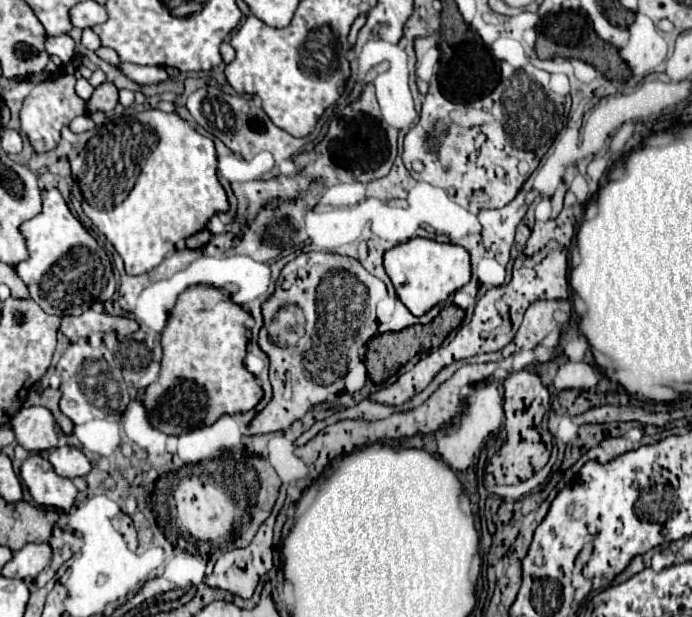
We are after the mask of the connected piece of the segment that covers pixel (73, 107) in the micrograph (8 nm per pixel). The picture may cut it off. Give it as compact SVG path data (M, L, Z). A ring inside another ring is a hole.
M64 74L60 78L42 80L42 82L34 84L30 94L26 96L22 110L20 110L20 122L22 122L20 130L28 136L36 154L44 154L44 152L56 148L60 142L60 130L66 124L70 124L74 118L88 114L88 104L86 104L86 100L82 100L76 94L74 86L76 86L76 76Z

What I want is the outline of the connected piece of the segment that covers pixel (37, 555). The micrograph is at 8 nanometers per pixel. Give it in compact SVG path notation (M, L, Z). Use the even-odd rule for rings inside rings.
M48 542L26 544L18 552L14 552L12 560L2 568L2 576L6 578L36 578L50 562L52 548Z

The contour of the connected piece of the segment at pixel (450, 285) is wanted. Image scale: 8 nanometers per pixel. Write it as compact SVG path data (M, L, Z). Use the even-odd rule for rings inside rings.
M410 238L384 254L384 268L402 304L414 314L424 316L438 302L470 282L470 256L462 246L440 244L426 238Z

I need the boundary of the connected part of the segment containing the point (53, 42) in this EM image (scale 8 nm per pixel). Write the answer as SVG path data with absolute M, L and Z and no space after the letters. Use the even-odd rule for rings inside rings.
M60 34L60 36L50 36L46 40L46 50L52 56L58 56L62 62L68 62L74 56L74 48L76 42L68 36L68 34Z

